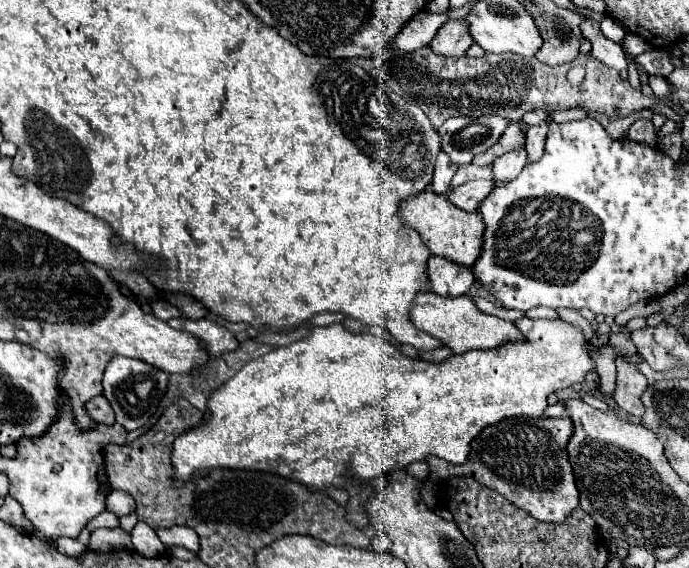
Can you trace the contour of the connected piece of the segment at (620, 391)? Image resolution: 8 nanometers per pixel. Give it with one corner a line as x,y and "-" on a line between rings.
615,357
615,365
617,365
617,387
615,387
613,399
629,415
641,417
645,409
639,397
647,389
649,383
645,375
633,363
625,361
623,357

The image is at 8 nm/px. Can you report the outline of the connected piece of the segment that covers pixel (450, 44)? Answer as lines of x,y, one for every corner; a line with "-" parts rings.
463,19
447,21
433,41
429,43
431,51
445,57
463,57
465,51
471,47
471,37
467,33
467,25

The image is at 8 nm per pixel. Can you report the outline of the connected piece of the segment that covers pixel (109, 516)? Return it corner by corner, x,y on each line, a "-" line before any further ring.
103,511
103,513
99,513
99,517
93,517
85,525
85,529
89,529
89,531
95,531
99,527
119,527
119,517
111,511

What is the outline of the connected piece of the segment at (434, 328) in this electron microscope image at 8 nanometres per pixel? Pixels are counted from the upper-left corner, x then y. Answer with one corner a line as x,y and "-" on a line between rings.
419,293
411,307
411,321
417,329
443,341
457,355
473,349
497,349
499,345
505,345
511,341
523,341
523,335
511,321
503,321
495,315
487,315
479,311
475,301
469,297
443,299
435,293

